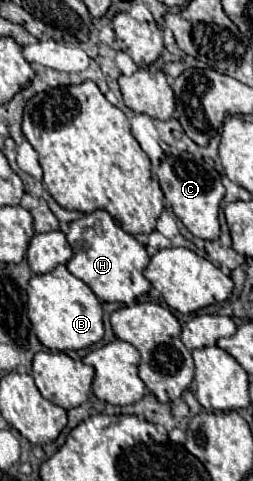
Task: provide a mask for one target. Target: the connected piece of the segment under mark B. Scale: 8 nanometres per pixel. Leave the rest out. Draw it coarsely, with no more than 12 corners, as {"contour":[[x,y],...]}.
{"contour":[[65,265],[33,275],[27,315],[53,349],[103,337],[103,307]]}

